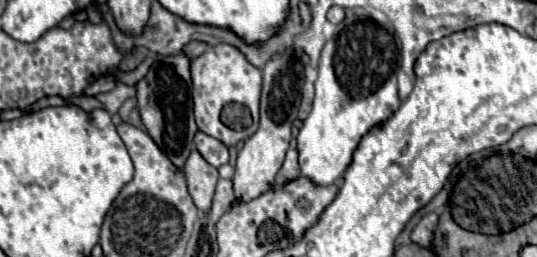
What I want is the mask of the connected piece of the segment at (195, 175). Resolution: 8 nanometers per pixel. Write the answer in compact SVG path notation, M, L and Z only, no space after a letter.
M191 151L189 159L183 167L183 173L187 177L187 187L189 187L189 193L193 197L193 203L203 213L209 213L211 199L213 199L213 193L215 193L215 185L217 185L217 179L219 179L217 169L213 165L209 165L201 157L201 153Z

